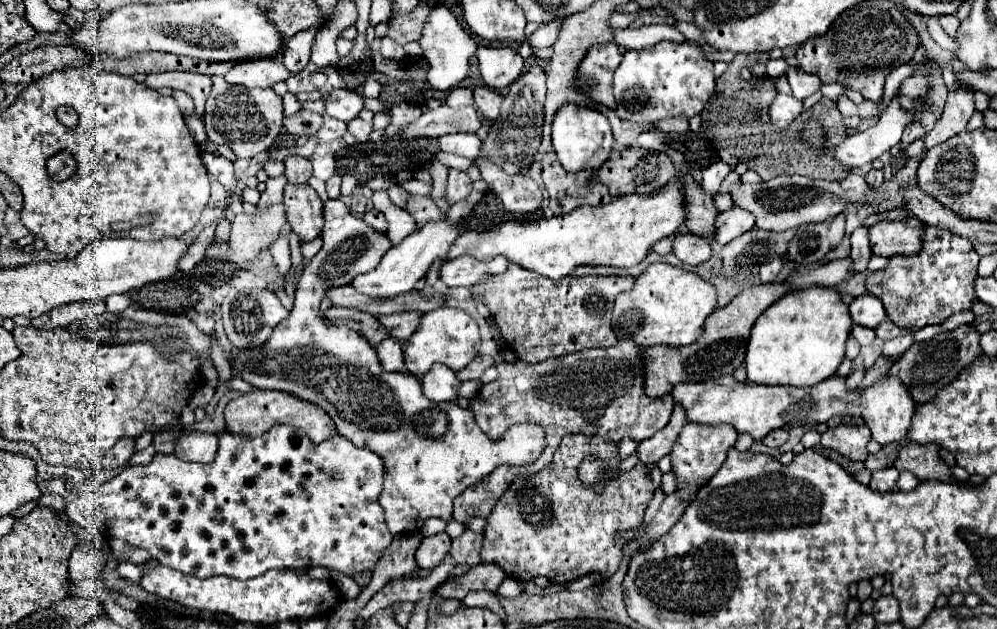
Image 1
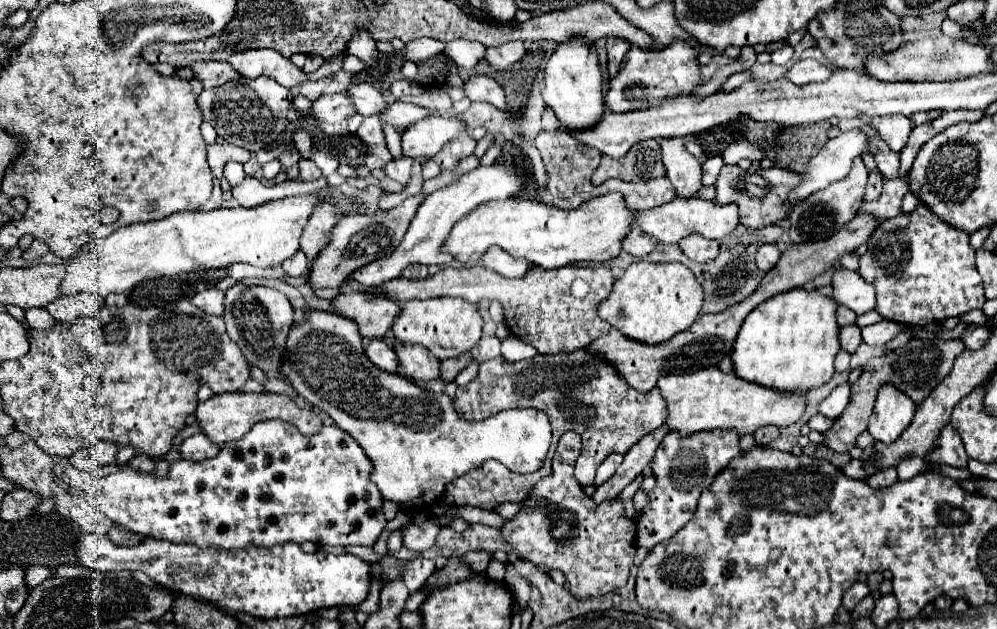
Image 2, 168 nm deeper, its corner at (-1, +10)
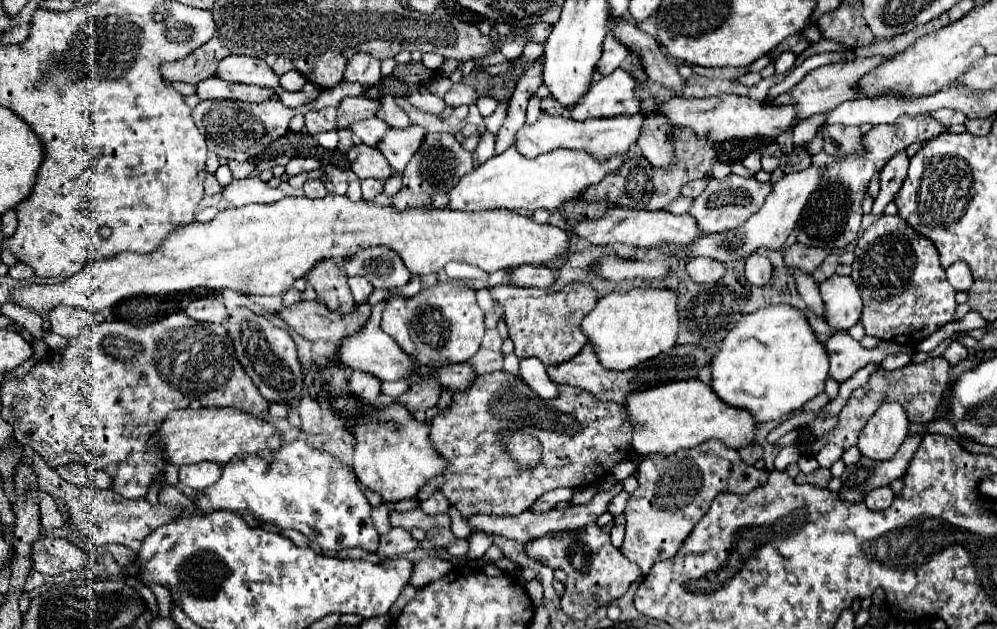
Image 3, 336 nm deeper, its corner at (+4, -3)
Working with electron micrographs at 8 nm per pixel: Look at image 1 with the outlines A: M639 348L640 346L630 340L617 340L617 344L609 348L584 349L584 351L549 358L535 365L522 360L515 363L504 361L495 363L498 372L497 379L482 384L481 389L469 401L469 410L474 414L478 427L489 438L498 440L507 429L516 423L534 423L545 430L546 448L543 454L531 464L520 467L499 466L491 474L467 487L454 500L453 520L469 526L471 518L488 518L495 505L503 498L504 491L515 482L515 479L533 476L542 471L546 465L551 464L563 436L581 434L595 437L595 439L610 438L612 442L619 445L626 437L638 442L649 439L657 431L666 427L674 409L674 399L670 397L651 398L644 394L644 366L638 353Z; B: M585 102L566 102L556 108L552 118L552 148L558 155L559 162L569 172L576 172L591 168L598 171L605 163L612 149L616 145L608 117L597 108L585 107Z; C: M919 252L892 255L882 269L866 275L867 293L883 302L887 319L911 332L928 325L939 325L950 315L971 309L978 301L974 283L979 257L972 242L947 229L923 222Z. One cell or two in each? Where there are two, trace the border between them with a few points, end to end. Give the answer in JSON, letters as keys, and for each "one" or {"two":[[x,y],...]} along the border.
{"A":"one","B":"one","C":"one"}

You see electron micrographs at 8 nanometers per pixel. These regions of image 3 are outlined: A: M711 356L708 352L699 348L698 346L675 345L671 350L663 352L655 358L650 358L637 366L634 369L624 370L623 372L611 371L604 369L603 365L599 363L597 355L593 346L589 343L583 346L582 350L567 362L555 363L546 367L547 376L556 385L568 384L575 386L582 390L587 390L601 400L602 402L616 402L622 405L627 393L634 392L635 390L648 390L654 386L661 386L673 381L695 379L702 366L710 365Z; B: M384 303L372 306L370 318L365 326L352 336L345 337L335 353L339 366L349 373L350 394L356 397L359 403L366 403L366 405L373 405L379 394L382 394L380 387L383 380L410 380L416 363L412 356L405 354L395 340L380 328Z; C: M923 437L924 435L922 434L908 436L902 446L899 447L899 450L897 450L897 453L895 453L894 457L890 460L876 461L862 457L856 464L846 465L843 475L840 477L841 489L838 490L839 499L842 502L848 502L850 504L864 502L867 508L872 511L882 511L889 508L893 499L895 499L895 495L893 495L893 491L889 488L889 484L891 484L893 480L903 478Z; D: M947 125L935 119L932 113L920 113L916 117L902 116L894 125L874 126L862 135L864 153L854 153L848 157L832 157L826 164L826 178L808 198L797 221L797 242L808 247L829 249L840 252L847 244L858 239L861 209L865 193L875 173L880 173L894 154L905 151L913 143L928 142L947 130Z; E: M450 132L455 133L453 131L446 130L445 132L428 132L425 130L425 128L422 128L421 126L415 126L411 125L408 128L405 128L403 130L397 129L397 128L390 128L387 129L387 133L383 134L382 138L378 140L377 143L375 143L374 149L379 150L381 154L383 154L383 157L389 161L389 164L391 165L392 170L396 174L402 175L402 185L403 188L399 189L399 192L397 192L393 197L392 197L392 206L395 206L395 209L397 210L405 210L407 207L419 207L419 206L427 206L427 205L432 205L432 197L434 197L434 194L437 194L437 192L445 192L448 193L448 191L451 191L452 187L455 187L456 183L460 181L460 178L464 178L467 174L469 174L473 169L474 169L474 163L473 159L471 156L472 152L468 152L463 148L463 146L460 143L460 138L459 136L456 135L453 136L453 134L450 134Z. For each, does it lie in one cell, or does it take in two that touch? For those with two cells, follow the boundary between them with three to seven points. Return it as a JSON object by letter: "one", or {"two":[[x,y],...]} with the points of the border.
{"A":"one","B":{"two":[[349,374],[355,370],[363,371],[370,373],[381,381]]},"C":{"two":[[888,486],[882,485],[872,489],[863,498],[864,501]]},"D":"one","E":{"two":[[426,131],[422,143],[406,163],[402,174]]}}

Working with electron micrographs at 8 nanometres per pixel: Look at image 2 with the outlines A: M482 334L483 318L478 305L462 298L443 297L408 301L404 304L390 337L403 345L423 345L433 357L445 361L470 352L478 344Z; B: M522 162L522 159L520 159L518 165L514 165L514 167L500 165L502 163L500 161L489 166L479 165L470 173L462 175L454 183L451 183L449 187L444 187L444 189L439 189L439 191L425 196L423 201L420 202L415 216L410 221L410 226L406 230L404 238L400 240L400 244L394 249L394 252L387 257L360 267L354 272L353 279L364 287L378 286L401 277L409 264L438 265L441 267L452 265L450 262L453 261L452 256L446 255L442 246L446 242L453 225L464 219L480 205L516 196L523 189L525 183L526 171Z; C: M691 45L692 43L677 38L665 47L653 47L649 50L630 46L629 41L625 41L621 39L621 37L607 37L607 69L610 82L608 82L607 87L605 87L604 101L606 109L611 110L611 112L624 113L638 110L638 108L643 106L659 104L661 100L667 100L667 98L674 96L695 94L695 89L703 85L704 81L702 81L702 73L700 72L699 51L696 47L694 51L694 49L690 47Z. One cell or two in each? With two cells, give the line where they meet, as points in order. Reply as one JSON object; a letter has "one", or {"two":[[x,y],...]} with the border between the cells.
{"A":"one","B":"one","C":{"two":[[631,46],[625,53],[616,74],[609,78]]}}

